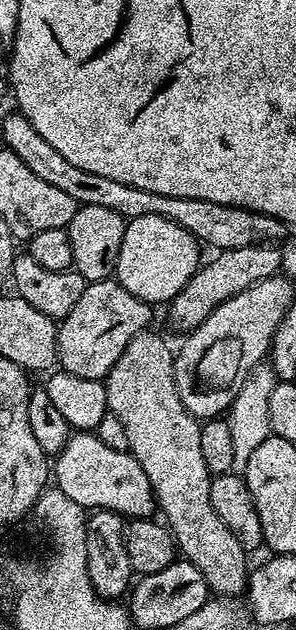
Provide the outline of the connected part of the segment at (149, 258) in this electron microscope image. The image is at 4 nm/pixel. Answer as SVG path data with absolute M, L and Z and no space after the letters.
M146 214L142 218L134 218L125 223L122 234L122 250L118 250L114 278L122 287L130 290L130 294L134 294L134 298L138 298L150 306L157 306L156 304L164 306L184 289L186 282L190 282L196 269L200 267L202 263L200 251L202 248L198 241L182 226L178 226L178 222L172 222L158 214Z

